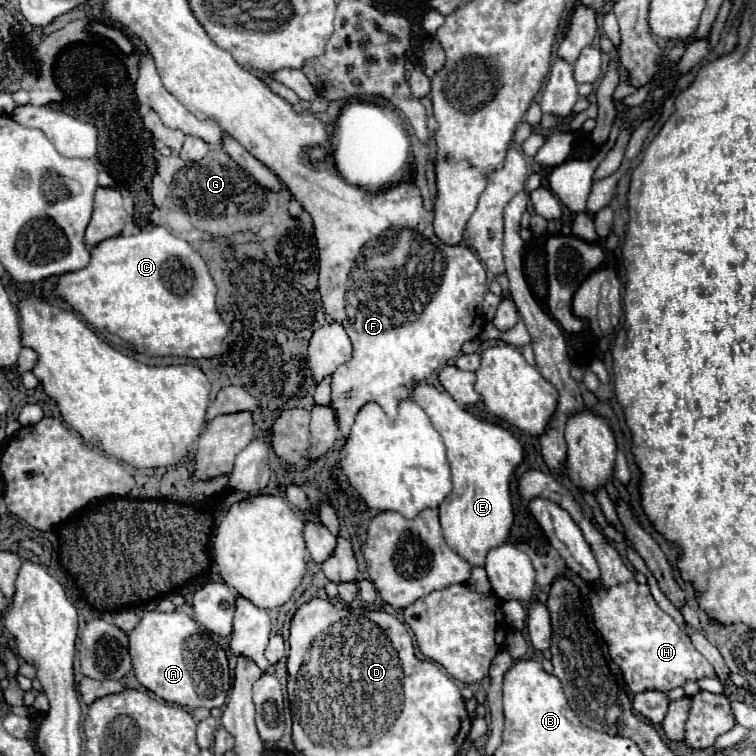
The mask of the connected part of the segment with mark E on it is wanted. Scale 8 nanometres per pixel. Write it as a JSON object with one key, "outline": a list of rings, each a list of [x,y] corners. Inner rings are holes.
{"outline":[[[419,383],[411,391],[411,399],[427,413],[431,425],[445,441],[447,459],[451,463],[453,491],[439,505],[443,537],[471,567],[483,567],[485,555],[503,545],[509,537],[514,521],[509,482],[515,467],[523,461],[523,447],[511,431],[477,419],[457,405],[447,391]]]}

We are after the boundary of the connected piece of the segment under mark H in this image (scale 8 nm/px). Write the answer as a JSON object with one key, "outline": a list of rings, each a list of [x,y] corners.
{"outline":[[[529,469],[519,479],[519,493],[527,495],[527,499],[549,499],[561,505],[573,521],[581,527],[585,539],[595,551],[597,563],[601,567],[601,581],[593,585],[591,589],[591,607],[593,607],[593,619],[595,627],[601,631],[603,639],[609,645],[611,659],[621,667],[623,679],[631,693],[641,693],[647,689],[661,689],[671,691],[679,685],[685,685],[687,681],[699,681],[703,678],[713,678],[716,674],[705,657],[693,647],[687,633],[679,629],[679,625],[669,617],[653,599],[651,591],[643,593],[641,583],[635,581],[635,575],[631,569],[625,567],[619,553],[605,543],[605,537],[591,525],[591,521],[585,519],[579,503],[573,499],[573,495],[553,479],[553,475]]]}

